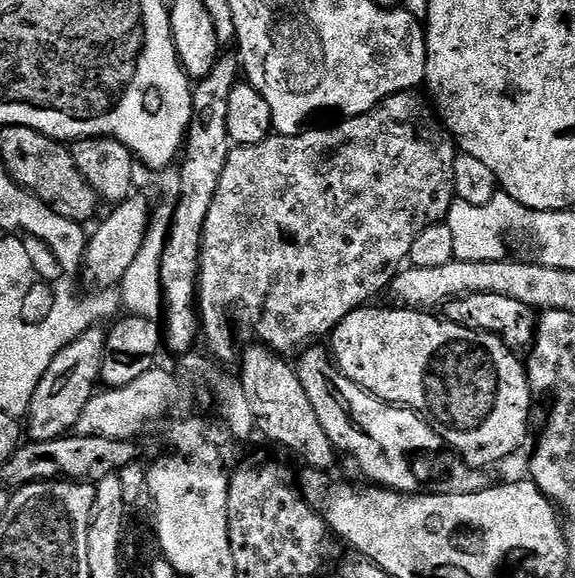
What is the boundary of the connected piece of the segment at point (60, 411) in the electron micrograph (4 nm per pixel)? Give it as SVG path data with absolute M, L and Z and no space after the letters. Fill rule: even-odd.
M92 328L57 352L53 364L49 364L45 376L41 376L41 384L37 384L37 392L33 392L25 415L25 434L30 441L57 440L74 431L81 412L85 412L85 404L89 404L100 385L99 373L106 343L106 333L102 329Z

